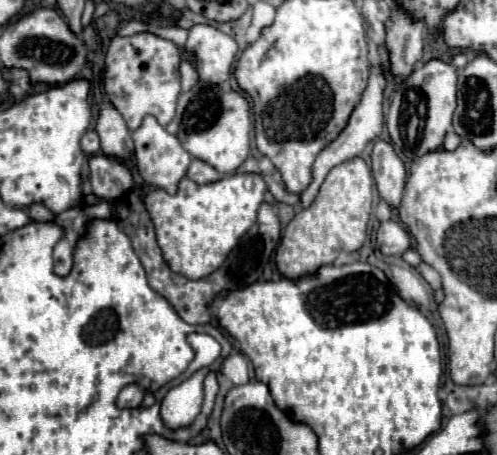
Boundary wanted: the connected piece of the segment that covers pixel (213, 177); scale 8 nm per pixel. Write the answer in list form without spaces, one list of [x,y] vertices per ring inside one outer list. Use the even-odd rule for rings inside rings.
[[[193,159],[189,169],[187,169],[187,177],[195,183],[211,183],[211,181],[217,181],[221,179],[223,175],[219,171],[215,171],[211,165],[207,165],[205,161],[201,159]]]

